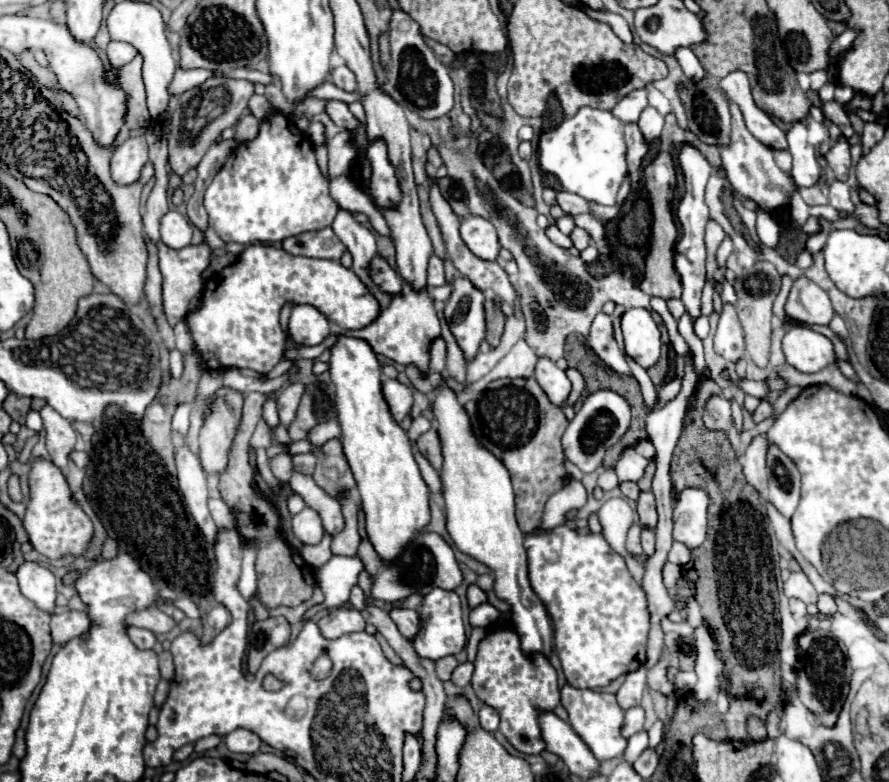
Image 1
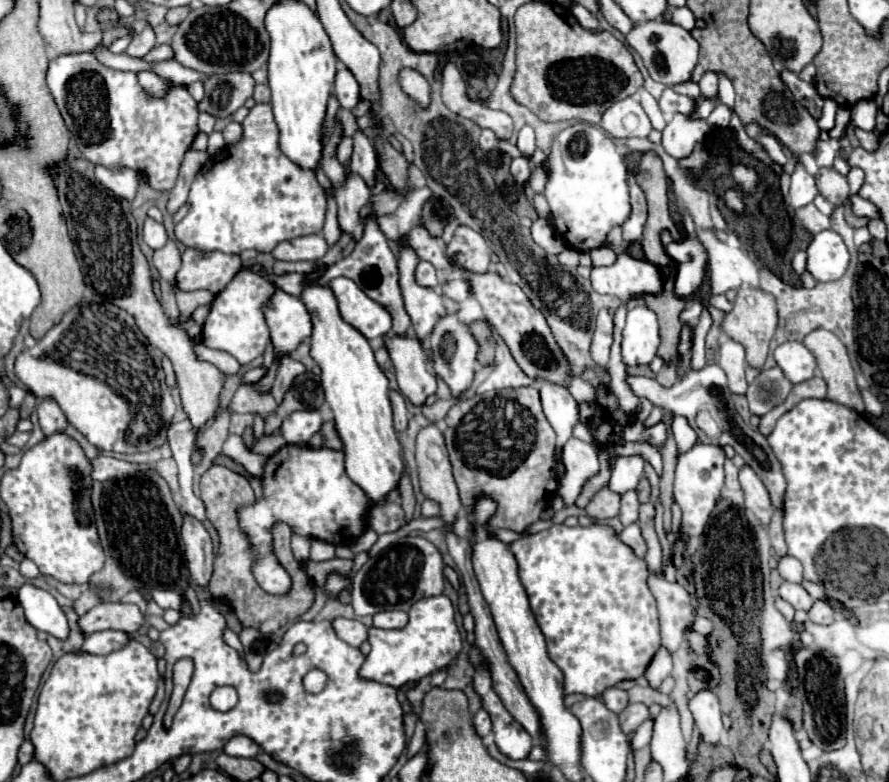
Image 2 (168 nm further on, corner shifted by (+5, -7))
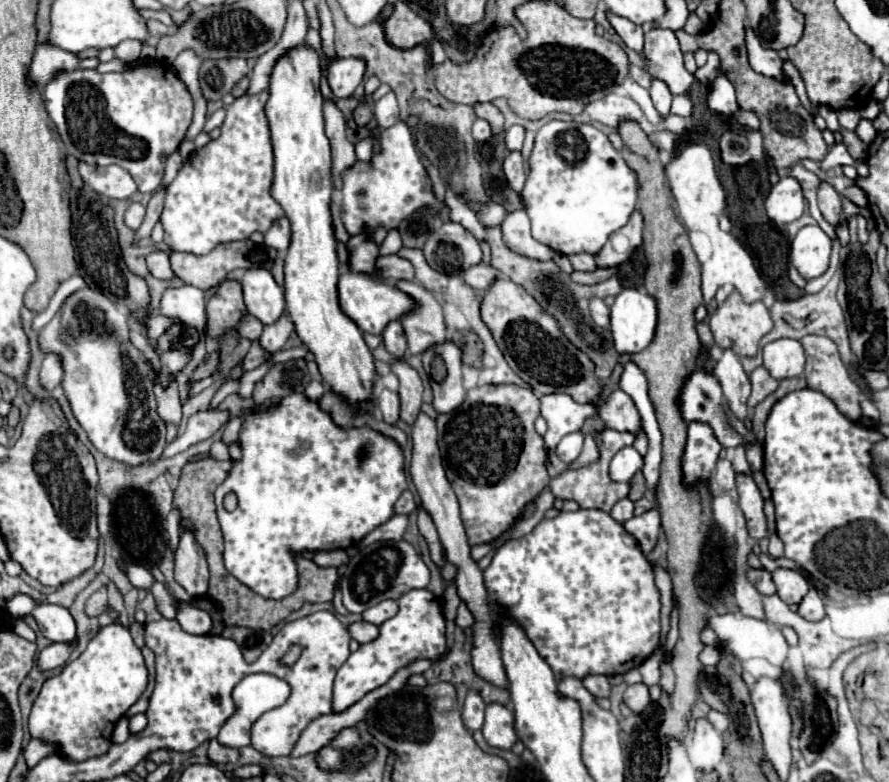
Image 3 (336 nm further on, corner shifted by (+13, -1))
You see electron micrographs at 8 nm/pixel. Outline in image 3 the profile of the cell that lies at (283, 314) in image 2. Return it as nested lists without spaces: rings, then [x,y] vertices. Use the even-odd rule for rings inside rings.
[[[247,269],[239,283],[243,289],[243,303],[251,315],[265,325],[281,317],[285,309],[283,289],[267,269]]]

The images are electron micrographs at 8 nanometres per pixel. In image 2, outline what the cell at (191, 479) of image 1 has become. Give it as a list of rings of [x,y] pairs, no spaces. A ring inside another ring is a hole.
[[[183,515],[183,527],[181,527],[183,543],[185,543],[185,555],[189,563],[189,571],[193,577],[193,583],[207,585],[209,577],[213,573],[213,541],[203,527],[201,521]]]

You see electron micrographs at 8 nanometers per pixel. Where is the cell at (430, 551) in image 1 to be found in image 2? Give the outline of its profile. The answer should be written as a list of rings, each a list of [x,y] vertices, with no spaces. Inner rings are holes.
[[[403,537],[377,557],[369,559],[357,573],[353,573],[351,605],[357,615],[375,615],[387,609],[409,611],[409,607],[421,597],[443,593],[443,567],[443,557],[431,541],[427,541],[425,537]]]

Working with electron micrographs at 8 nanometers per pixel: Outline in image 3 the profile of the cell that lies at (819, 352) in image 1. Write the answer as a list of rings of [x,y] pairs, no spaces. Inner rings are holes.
[[[779,339],[763,347],[763,367],[777,381],[787,377],[799,377],[803,373],[805,353],[799,341]]]

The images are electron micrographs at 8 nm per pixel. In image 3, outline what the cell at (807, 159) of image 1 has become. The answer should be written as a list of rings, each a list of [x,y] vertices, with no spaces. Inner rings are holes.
[[[791,177],[779,179],[779,183],[771,189],[769,197],[765,199],[767,217],[775,225],[785,227],[791,221],[799,219],[803,211],[805,211],[805,199],[801,193],[801,185]]]

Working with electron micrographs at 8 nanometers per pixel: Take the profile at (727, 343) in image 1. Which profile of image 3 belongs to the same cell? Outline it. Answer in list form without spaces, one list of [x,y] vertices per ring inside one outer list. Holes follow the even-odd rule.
[[[725,349],[723,355],[717,359],[713,373],[723,387],[723,395],[733,415],[745,421],[745,417],[749,415],[747,399],[751,395],[751,381],[749,381],[749,375],[743,371],[739,357],[731,349]]]

